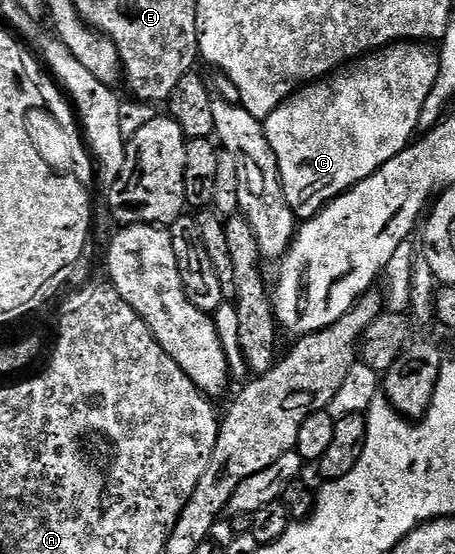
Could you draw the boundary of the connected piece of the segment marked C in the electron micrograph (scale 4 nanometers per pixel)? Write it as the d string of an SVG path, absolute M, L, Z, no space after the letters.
M403 41L367 53L348 65L334 69L328 77L301 86L269 117L264 118L266 137L278 160L283 193L297 219L308 219L320 213L340 193L367 179L383 163L399 155L418 132L423 103L439 73L438 50L420 41Z

